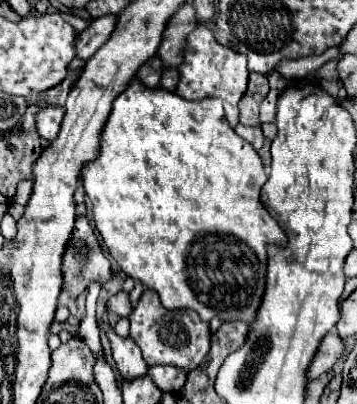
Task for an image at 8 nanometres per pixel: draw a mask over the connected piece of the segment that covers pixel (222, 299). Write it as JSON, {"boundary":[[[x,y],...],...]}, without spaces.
{"boundary":[[[137,77],[129,81],[125,91],[115,99],[111,113],[105,121],[105,127],[101,131],[101,145],[99,145],[99,155],[97,159],[89,161],[81,169],[81,179],[87,197],[91,199],[93,205],[93,221],[95,227],[99,229],[105,245],[109,247],[109,253],[113,259],[119,263],[119,267],[129,275],[137,277],[145,287],[155,289],[161,297],[163,307],[167,309],[193,309],[197,311],[203,321],[211,321],[211,317],[219,315],[221,321],[229,319],[243,319],[245,323],[253,323],[255,311],[261,303],[263,291],[265,291],[265,271],[267,271],[267,243],[285,243],[285,233],[277,225],[277,221],[265,211],[265,207],[259,201],[259,191],[263,183],[267,181],[261,157],[257,151],[243,139],[239,137],[227,123],[223,105],[219,99],[201,99],[201,101],[187,101],[181,99],[179,95],[173,93],[161,93],[161,91],[149,91]]]}

